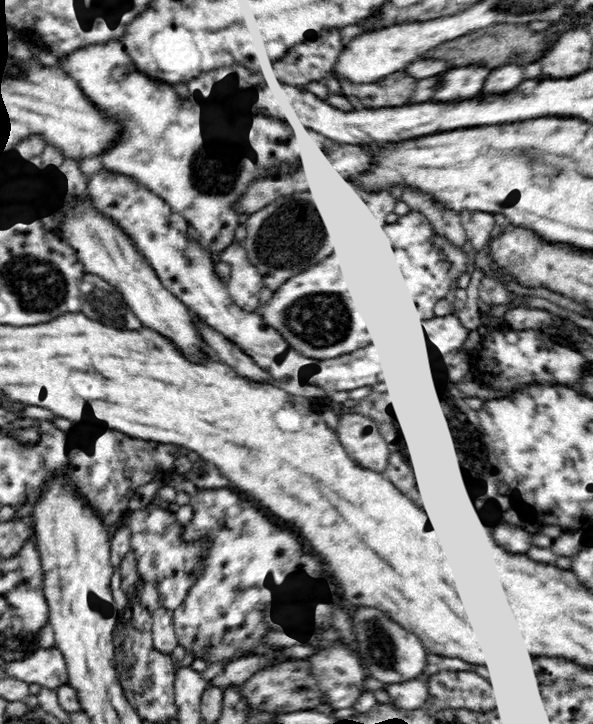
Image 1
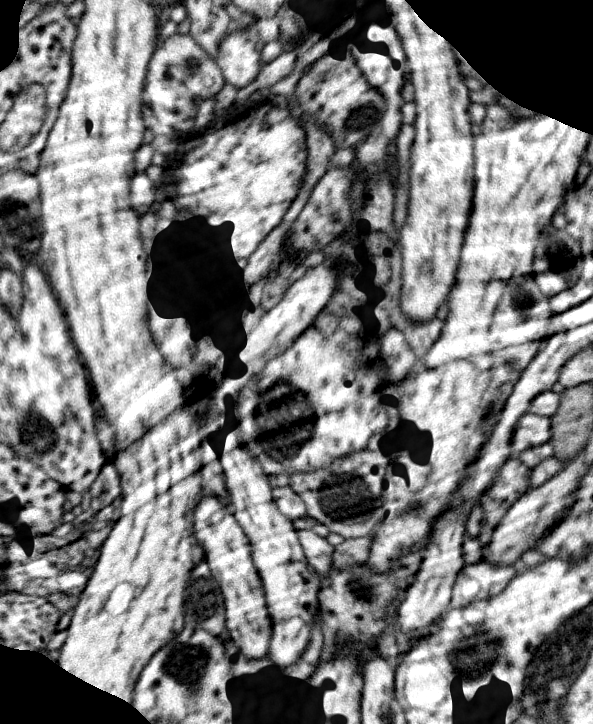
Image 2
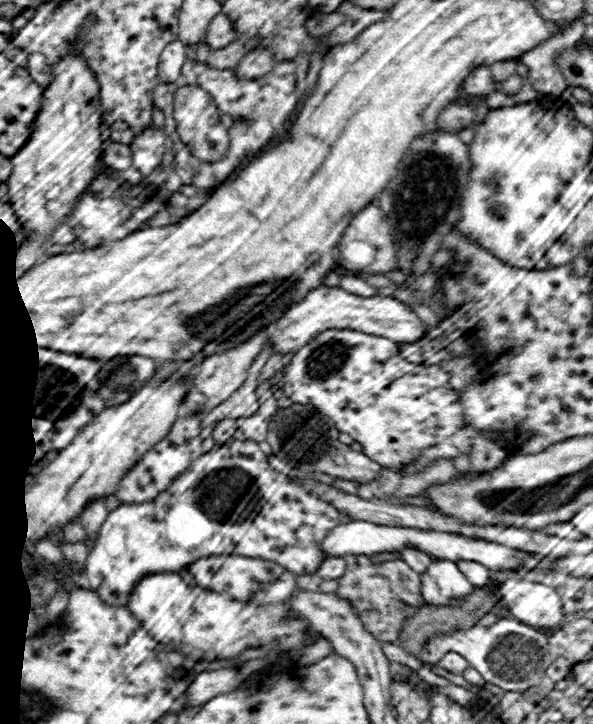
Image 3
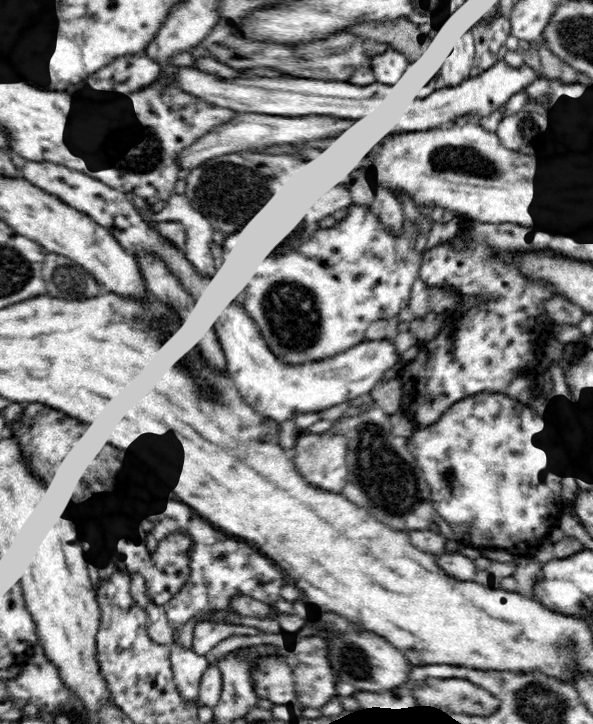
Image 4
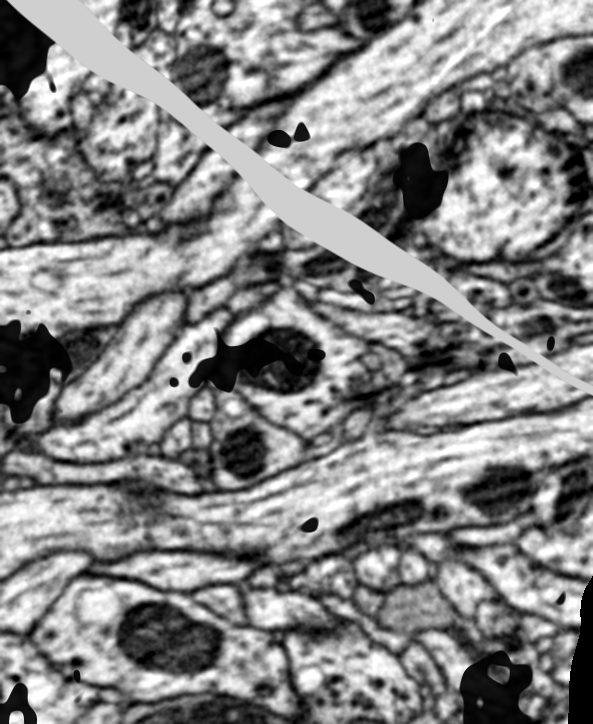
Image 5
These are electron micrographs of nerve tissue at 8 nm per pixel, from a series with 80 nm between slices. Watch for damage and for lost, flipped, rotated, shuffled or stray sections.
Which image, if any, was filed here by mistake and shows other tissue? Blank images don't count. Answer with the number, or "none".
none

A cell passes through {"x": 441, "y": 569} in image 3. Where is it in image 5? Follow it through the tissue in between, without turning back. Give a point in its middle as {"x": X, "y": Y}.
{"x": 382, "y": 569}

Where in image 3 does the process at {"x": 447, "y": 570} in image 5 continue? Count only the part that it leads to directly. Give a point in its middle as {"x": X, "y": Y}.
{"x": 534, "y": 603}

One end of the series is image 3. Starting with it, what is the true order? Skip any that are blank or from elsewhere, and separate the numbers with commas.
3, 4, 1, 2, 5

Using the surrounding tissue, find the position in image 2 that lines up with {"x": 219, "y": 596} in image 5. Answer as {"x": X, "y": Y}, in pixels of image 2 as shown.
{"x": 460, "y": 585}

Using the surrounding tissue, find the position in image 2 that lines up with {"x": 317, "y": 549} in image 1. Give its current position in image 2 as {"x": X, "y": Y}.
{"x": 77, "y": 331}

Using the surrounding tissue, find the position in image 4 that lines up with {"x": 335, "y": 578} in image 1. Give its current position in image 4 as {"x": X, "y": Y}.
{"x": 297, "y": 590}

